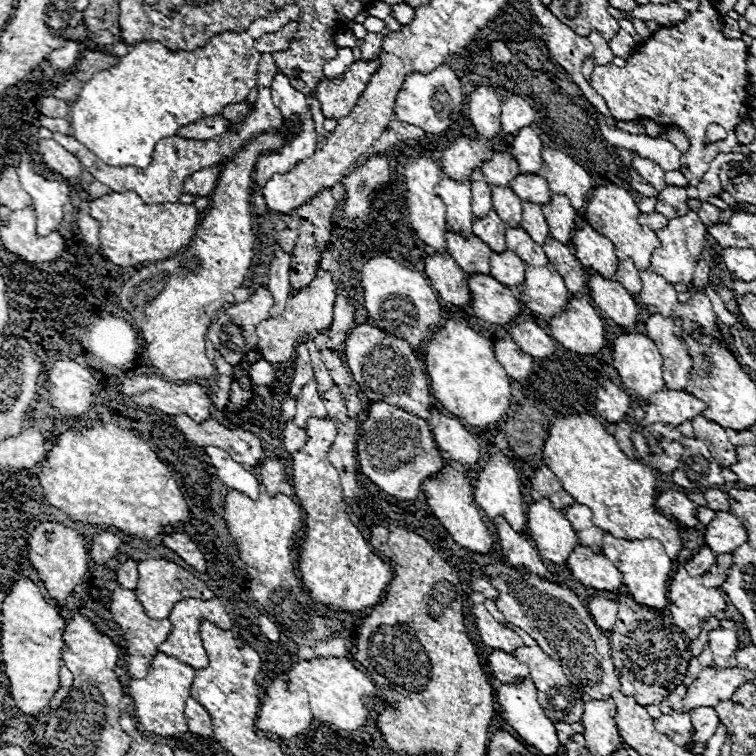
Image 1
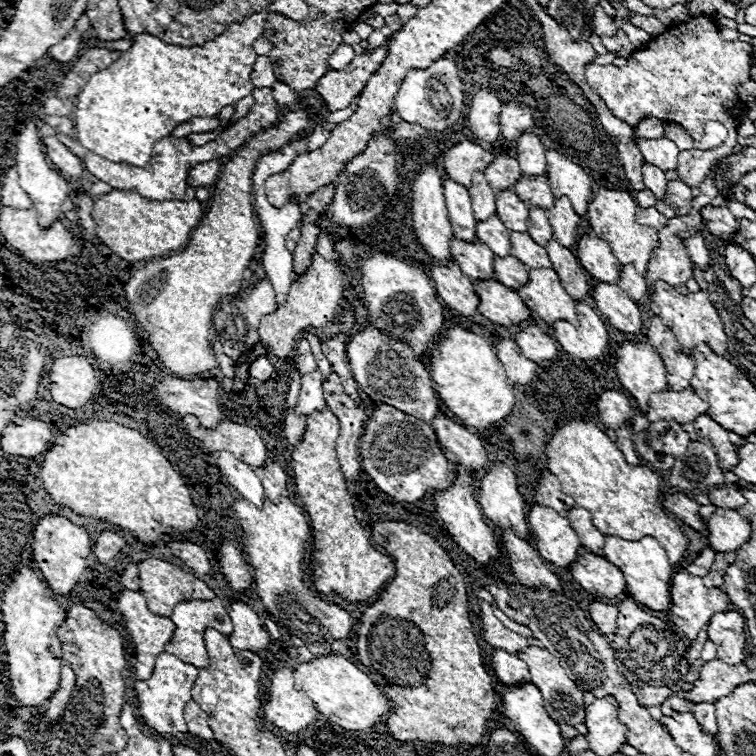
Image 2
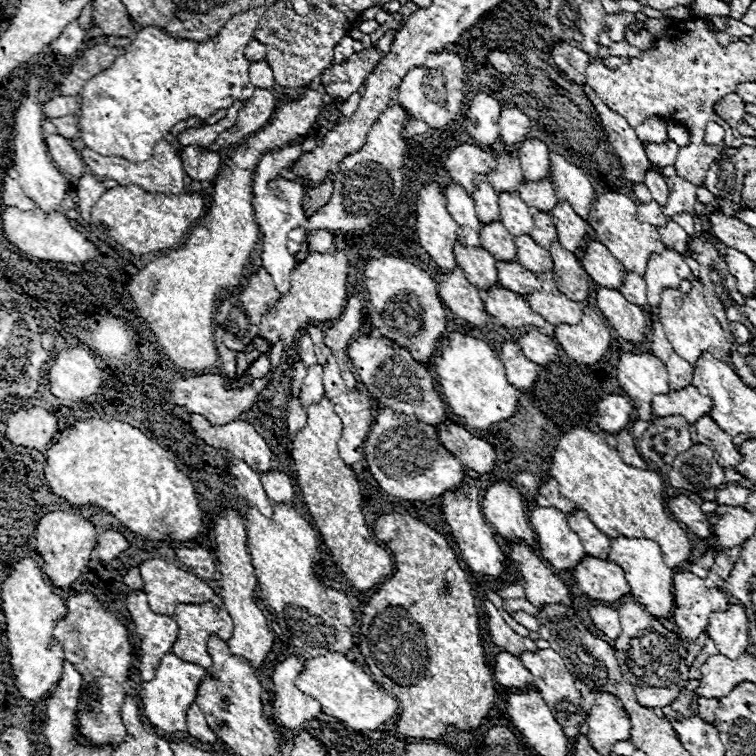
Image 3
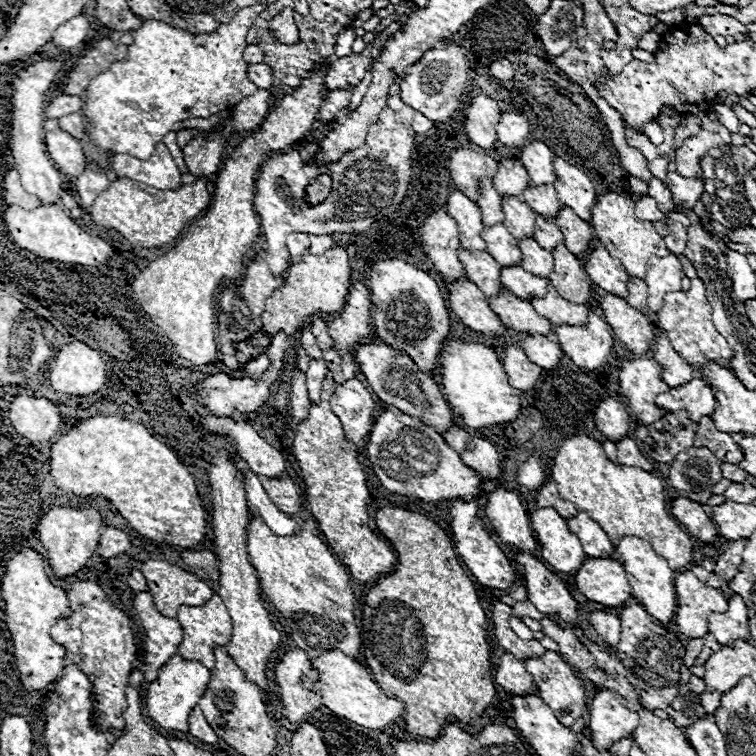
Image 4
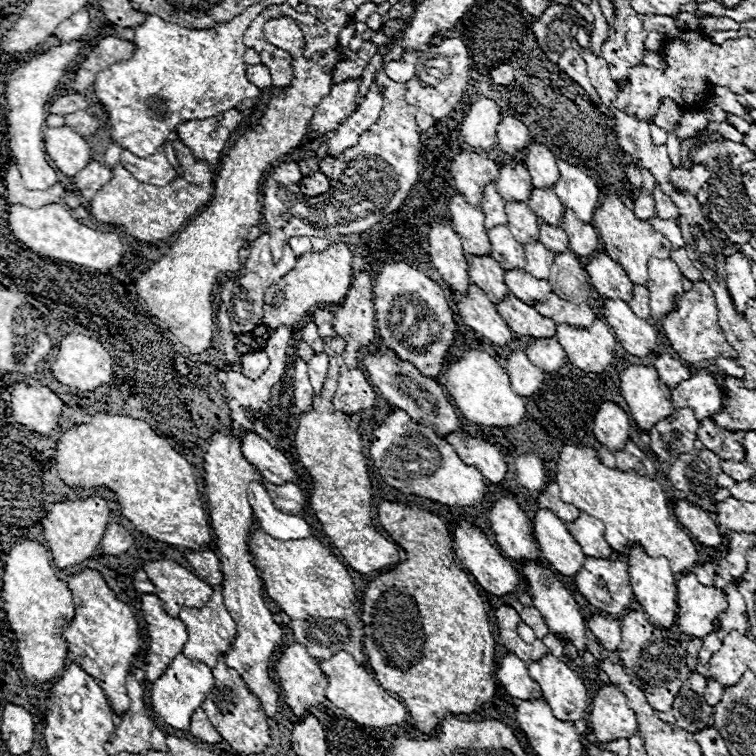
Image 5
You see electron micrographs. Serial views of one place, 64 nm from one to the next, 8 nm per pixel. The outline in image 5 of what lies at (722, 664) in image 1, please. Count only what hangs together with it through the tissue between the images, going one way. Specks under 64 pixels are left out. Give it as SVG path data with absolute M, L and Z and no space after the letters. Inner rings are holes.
M730 582L724 588L726 596L728 596L728 608L726 612L722 612L718 616L718 628L716 634L720 636L720 640L730 634L732 630L740 632L740 634L748 634L748 616L746 616L746 604L744 600L738 600L738 592L736 592L736 584Z

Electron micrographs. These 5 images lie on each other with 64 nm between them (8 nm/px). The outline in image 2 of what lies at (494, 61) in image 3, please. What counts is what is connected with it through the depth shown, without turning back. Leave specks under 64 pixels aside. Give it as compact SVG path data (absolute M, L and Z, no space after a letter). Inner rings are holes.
M496 46L496 48L490 50L490 60L494 64L498 64L498 66L504 66L504 68L512 66L512 54L506 48L502 48L502 46Z

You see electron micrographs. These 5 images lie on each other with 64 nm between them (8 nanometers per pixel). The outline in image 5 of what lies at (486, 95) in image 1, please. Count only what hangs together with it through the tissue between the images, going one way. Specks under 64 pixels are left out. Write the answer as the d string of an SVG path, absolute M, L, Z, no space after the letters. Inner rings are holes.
M480 96L462 122L462 136L470 146L490 150L496 144L496 126L500 120L502 114L496 102Z

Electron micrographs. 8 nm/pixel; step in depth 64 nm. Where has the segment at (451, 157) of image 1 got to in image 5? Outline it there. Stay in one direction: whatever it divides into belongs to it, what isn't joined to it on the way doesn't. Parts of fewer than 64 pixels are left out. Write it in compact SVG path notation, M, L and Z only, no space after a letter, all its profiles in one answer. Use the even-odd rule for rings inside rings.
M460 152L454 158L450 172L458 192L462 192L466 200L470 200L470 204L480 206L482 188L486 186L486 182L494 182L498 178L500 166L486 156L474 152Z

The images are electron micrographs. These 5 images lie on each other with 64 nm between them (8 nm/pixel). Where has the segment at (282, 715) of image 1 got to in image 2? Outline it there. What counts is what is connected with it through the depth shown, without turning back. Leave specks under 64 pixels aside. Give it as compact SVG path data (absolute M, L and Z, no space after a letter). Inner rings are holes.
M292 668L276 672L270 686L270 698L262 706L264 724L274 724L288 734L296 734L312 724L316 714L312 700L294 688Z

